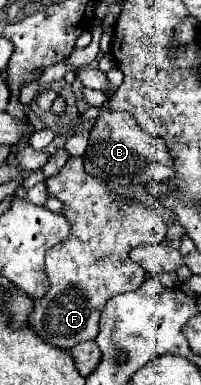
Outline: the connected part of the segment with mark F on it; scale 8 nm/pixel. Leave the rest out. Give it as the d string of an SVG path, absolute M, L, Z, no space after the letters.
M69 159L55 177L47 179L45 185L47 185L49 195L57 197L63 203L61 215L65 215L65 219L69 221L71 235L45 253L49 289L41 299L33 299L33 311L31 311L29 323L37 331L37 335L43 337L45 341L63 349L71 349L81 341L89 341L97 337L101 311L111 297L125 293L125 291L133 291L143 283L145 271L139 265L131 265L129 251L141 243L163 243L167 225L163 223L161 213L155 211L153 207L137 199L125 199L117 195L115 191L111 191L107 183L103 183L103 179L91 177L83 169L81 159Z

